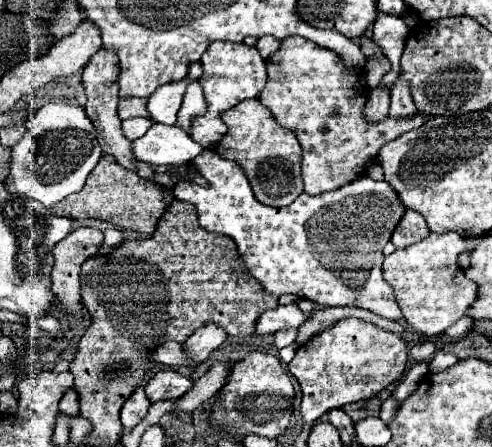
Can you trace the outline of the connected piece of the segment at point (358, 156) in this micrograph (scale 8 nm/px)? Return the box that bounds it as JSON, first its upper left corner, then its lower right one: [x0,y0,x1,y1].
[258,36,426,196]

